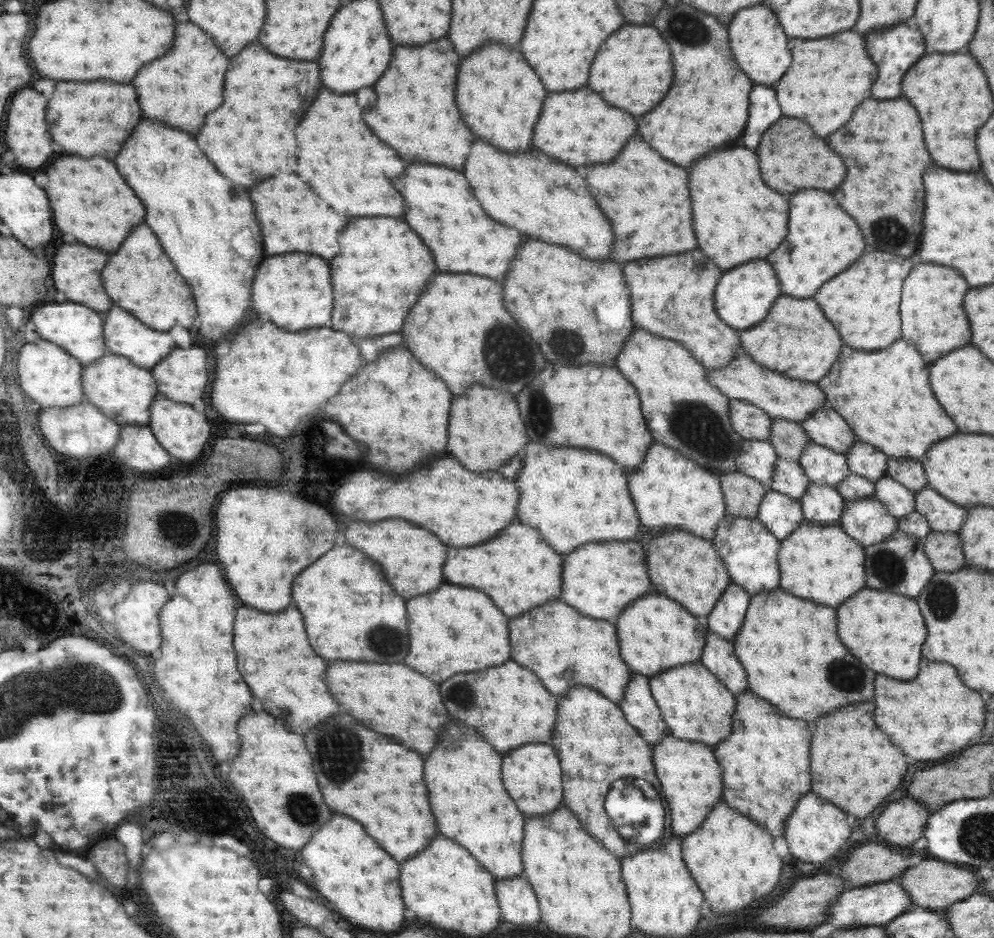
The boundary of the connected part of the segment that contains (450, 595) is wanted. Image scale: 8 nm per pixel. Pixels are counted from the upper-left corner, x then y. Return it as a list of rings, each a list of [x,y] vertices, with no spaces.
[[[444,582],[435,591],[409,598],[410,654],[406,666],[422,670],[430,680],[442,684],[458,672],[474,672],[500,666],[510,658],[508,618],[478,590]]]

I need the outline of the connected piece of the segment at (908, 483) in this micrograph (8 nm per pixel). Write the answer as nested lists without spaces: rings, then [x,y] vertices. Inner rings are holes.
[[[889,457],[887,476],[897,479],[914,493],[928,486],[928,478],[922,463],[914,459]]]

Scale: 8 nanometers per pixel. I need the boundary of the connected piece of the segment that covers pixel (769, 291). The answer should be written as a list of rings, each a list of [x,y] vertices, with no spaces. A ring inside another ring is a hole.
[[[750,260],[722,274],[722,282],[718,282],[716,311],[724,323],[741,332],[768,317],[766,314],[769,314],[770,306],[773,306],[778,294],[780,294],[780,282],[772,266],[766,260]]]

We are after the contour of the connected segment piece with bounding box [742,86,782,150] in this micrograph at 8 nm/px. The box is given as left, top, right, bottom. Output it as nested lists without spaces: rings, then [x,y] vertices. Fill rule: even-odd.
[[[754,86],[754,94],[750,94],[750,126],[746,126],[746,134],[742,134],[744,146],[756,150],[764,130],[780,116],[776,92],[768,86]]]

